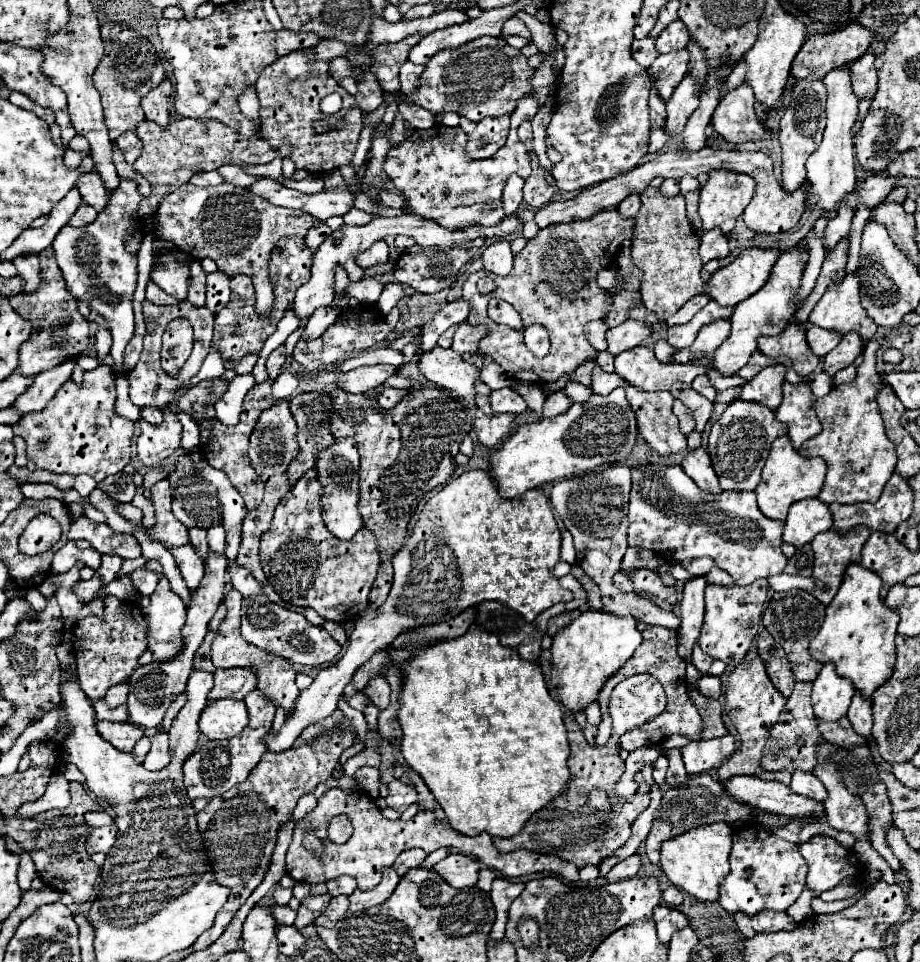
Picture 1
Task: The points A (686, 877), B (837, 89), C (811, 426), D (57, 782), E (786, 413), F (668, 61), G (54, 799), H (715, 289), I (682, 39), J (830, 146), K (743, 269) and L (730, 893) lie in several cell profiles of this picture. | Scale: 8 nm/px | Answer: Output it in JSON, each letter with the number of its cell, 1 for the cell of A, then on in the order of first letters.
{"A":1,"B":2,"C":3,"D":4,"E":3,"F":5,"G":4,"H":6,"I":7,"J":2,"K":6,"L":8}

